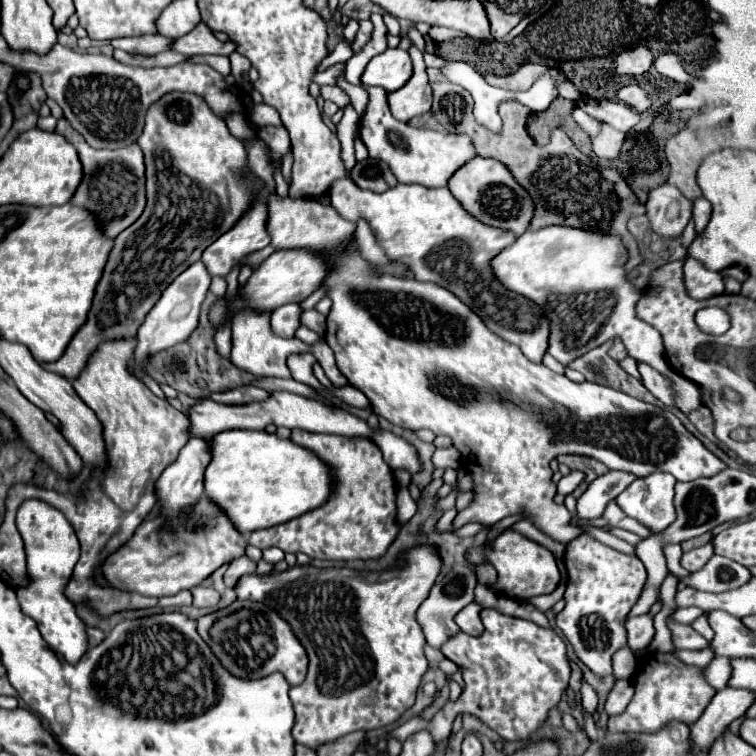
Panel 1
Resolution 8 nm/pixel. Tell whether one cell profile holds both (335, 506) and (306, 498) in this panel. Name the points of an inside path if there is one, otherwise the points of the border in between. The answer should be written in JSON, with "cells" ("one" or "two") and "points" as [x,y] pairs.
{"cells":"two","points":[[289,520],[298,518],[301,514],[313,510],[313,508],[321,507],[329,499],[332,492],[332,477]]}

